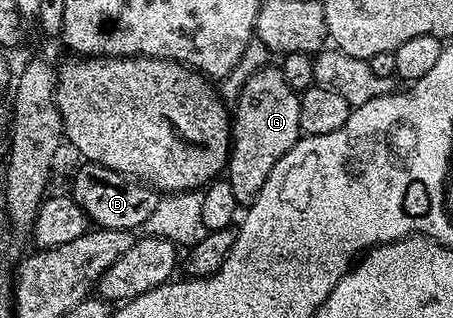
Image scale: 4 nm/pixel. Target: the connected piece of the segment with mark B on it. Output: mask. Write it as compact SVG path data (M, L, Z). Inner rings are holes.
M92 163L82 164L82 169L73 177L73 190L71 196L75 203L79 203L79 207L90 222L98 229L127 229L130 231L140 230L144 226L145 221L149 220L151 213L156 207L159 198L158 190L152 185L147 185L143 181L126 177L124 173L108 169L102 165Z

